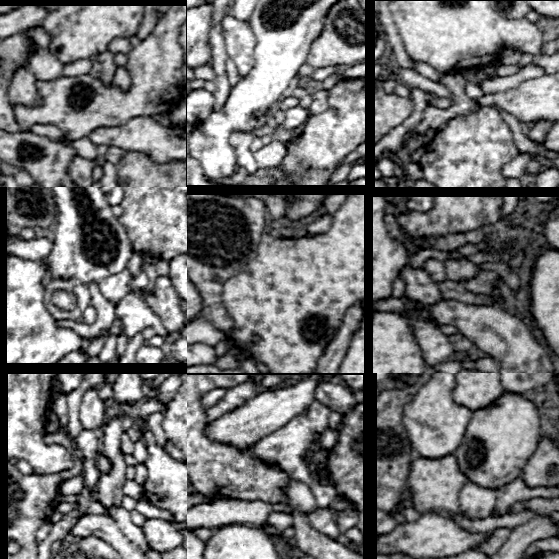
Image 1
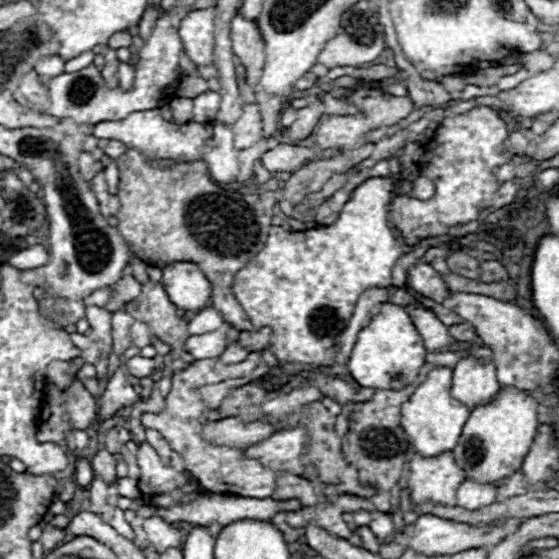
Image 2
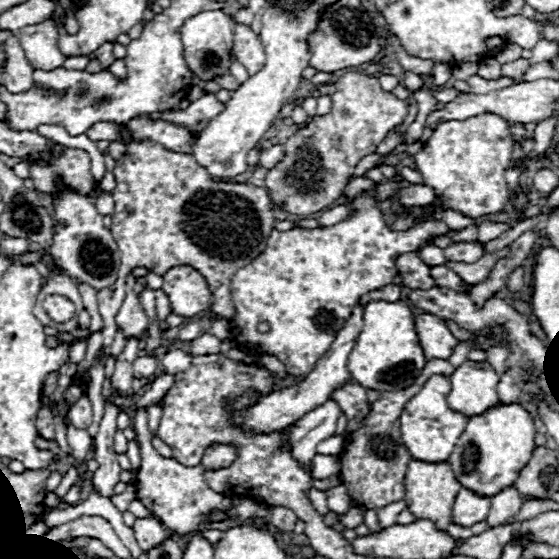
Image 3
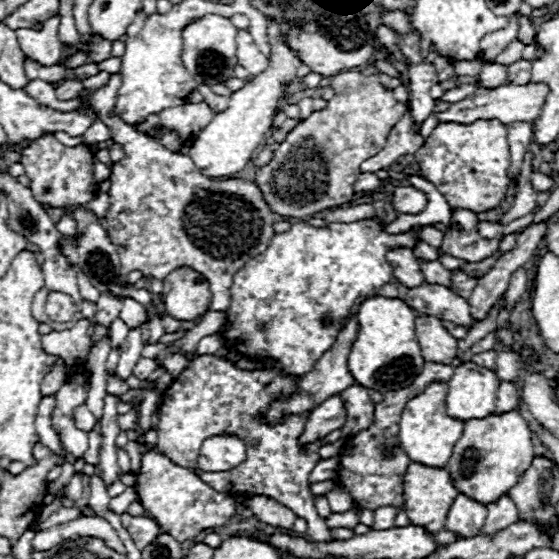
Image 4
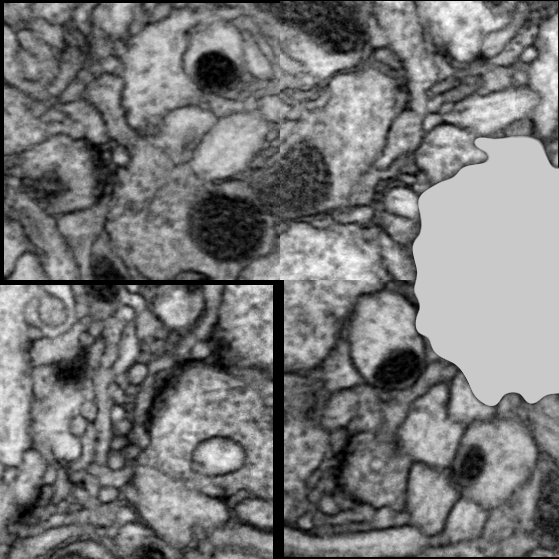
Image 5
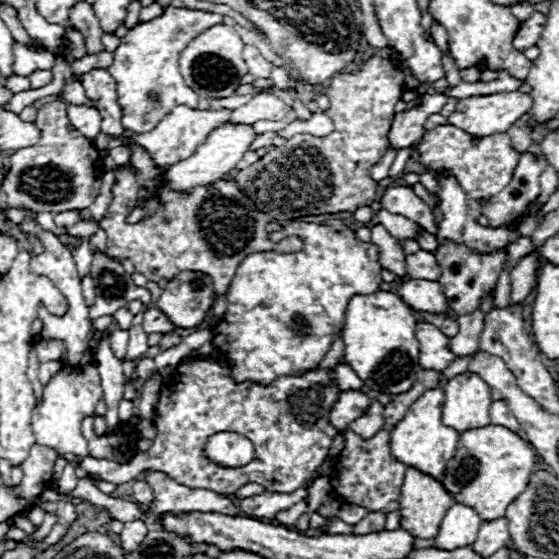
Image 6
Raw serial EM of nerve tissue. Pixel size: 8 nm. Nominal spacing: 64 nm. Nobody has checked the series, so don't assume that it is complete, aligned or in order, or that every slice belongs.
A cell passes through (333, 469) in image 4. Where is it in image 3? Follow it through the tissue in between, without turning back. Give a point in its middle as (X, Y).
(324, 466)

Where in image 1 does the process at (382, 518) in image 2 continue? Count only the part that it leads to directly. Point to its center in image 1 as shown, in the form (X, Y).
(382, 522)

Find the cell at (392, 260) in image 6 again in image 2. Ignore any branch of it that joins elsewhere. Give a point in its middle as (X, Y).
(426, 280)

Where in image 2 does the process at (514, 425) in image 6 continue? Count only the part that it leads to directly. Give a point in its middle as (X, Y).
(526, 357)

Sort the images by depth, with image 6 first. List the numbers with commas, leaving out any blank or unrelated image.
6, 5, 4, 3, 1, 2

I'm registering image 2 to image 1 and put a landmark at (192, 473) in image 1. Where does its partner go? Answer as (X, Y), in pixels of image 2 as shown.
(202, 471)

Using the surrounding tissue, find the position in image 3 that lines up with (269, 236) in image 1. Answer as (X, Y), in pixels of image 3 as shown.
(278, 228)

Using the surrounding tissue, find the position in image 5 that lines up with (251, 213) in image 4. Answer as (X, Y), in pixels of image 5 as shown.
(254, 215)

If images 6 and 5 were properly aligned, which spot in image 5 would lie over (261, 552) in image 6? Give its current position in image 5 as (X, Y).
(254, 557)

